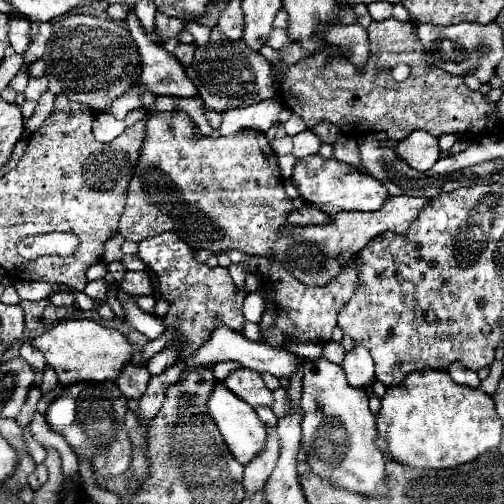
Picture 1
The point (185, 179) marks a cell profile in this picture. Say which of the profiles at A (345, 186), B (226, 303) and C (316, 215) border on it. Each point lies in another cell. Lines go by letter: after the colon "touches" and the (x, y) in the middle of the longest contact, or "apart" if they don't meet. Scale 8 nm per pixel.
A: touches (360, 211)
B: touches (175, 234)
C: touches (305, 224)

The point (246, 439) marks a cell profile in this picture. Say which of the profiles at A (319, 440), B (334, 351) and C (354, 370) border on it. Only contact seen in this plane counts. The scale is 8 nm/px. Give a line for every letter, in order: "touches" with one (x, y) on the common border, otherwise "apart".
A: apart
B: apart
C: apart

